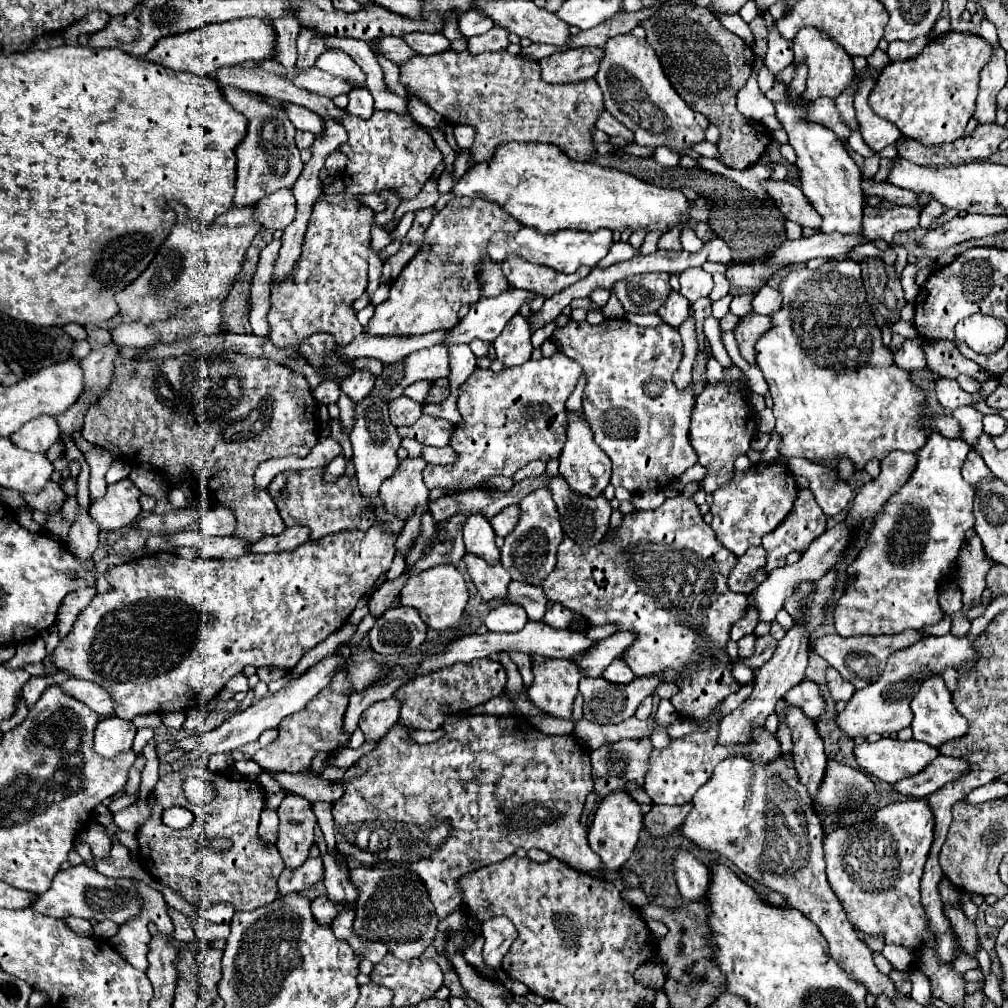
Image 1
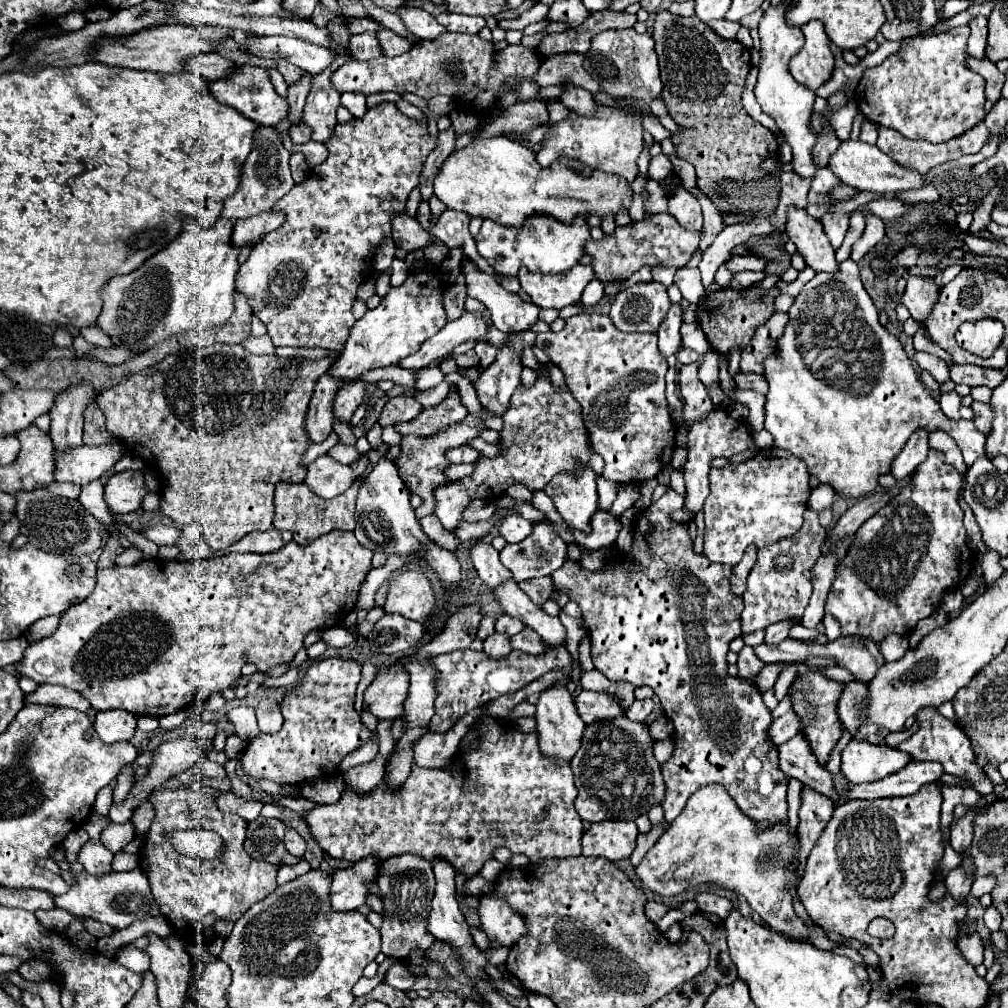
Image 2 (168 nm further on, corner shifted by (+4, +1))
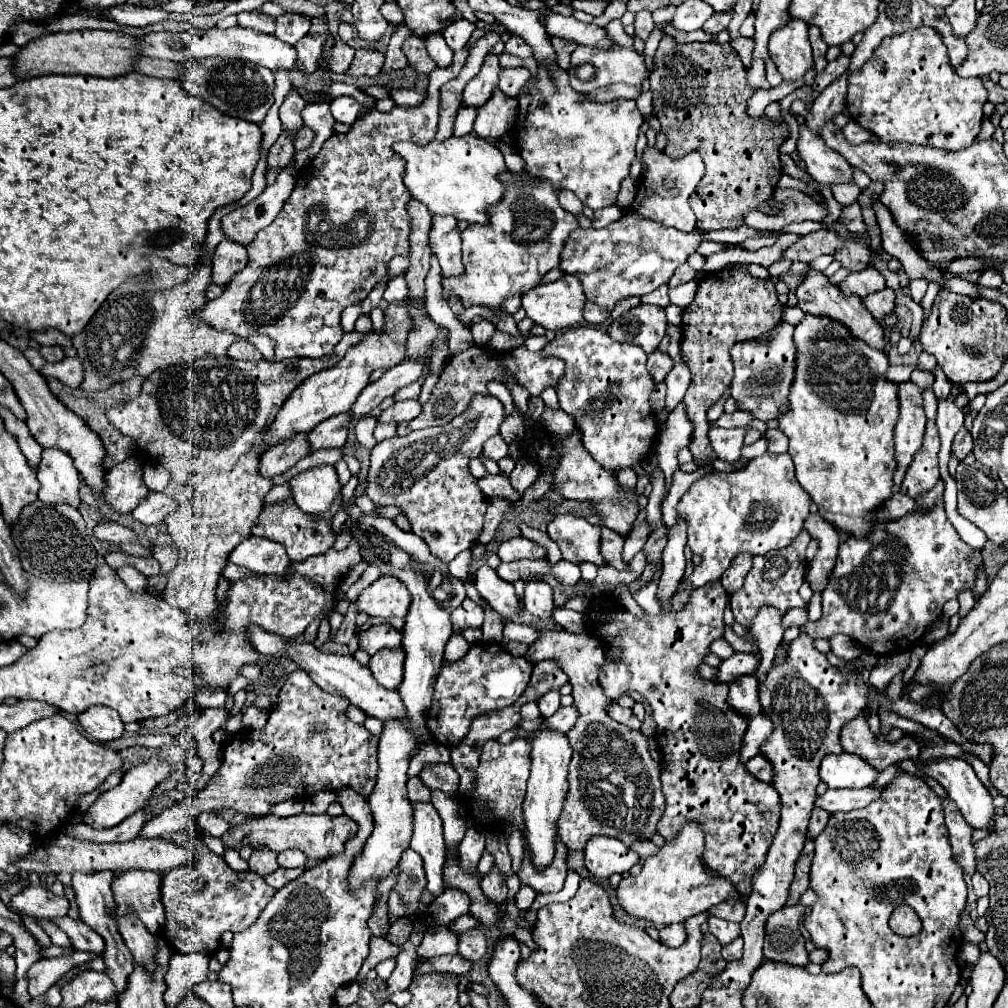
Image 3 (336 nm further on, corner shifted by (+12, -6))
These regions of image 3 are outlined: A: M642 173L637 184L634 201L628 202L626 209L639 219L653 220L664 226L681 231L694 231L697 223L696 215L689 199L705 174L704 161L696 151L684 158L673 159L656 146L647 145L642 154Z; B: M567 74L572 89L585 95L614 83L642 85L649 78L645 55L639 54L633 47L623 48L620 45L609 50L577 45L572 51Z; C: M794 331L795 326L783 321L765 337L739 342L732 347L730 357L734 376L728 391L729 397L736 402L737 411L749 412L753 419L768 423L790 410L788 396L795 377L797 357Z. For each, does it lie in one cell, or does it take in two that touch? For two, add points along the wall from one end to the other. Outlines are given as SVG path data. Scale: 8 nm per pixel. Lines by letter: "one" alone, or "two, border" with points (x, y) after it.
A: one
B: one
C: one

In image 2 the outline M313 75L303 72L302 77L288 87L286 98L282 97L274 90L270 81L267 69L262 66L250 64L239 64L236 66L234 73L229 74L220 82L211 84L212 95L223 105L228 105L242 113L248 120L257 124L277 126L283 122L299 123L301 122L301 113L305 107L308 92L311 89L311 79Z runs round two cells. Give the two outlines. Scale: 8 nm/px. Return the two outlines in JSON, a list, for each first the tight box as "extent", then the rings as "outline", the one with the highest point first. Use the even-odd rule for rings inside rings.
[{"extent":[211,64,291,126],"outline":[[[239,64],[234,73],[229,74],[229,77],[225,77],[220,82],[212,83],[211,91],[219,103],[236,109],[248,120],[257,124],[277,126],[283,122],[291,122],[291,104],[288,104],[288,100],[274,90],[265,67]]]},{"extent":[286,72,313,124],"outline":[[[303,72],[302,77],[288,87],[286,100],[291,104],[291,124],[301,122],[301,113],[305,107],[308,92],[311,89],[313,75]]]}]

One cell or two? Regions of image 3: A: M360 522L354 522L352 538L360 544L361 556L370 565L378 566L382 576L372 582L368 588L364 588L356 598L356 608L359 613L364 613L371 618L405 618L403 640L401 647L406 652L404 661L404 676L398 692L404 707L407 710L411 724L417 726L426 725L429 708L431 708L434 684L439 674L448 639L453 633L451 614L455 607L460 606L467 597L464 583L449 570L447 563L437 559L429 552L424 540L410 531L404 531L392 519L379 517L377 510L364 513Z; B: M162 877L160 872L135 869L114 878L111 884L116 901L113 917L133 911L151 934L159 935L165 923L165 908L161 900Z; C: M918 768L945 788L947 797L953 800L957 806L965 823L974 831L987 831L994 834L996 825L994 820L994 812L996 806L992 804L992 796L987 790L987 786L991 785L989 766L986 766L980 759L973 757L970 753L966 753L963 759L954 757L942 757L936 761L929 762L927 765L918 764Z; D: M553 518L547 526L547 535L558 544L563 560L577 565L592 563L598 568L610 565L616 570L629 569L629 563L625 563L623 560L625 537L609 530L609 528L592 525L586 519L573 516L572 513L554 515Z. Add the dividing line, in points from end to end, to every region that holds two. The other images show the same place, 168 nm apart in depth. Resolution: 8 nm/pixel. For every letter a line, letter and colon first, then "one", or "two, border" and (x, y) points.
A: two, border (382, 574), (391, 574), (397, 577), (407, 588), (410, 601), (405, 617)
B: one
C: two, border (963, 758), (974, 773), (986, 787)
D: two, border (601, 527), (600, 553), (607, 564)

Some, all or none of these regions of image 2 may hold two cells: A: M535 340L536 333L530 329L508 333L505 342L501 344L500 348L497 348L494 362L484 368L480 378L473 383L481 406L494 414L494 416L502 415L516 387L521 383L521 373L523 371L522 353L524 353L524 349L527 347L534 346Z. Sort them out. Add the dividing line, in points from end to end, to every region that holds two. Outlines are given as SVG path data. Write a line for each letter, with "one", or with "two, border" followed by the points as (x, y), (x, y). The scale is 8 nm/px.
A: one

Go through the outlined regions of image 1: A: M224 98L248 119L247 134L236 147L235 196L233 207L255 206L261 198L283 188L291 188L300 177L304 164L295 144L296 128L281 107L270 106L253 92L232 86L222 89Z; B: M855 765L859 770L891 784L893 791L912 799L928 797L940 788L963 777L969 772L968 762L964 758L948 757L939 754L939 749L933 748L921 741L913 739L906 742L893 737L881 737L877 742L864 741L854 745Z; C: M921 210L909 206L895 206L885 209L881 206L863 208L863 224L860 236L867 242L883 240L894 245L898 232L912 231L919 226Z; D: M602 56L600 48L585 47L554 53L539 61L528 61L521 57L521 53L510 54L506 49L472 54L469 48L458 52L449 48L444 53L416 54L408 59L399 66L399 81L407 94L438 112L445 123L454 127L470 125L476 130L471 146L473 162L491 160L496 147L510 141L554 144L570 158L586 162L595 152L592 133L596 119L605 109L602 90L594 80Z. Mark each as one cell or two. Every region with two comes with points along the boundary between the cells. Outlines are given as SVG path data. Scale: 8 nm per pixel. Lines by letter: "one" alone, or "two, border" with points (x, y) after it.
A: one
B: two, border (939, 755), (920, 772), (908, 777), (902, 777), (892, 786)
C: one
D: two, border (539, 61), (540, 76), (550, 83), (576, 83), (589, 78), (593, 79)

